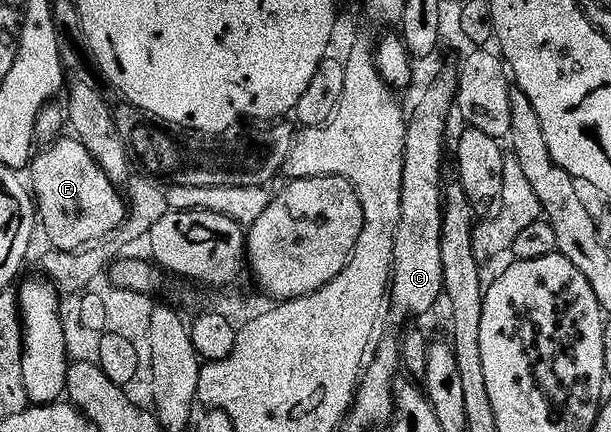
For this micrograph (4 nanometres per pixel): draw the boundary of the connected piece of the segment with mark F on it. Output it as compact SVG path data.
M62 138L39 154L41 156L30 164L30 191L36 202L39 227L48 235L55 251L76 248L84 241L103 236L120 223L128 205L125 193L106 175L102 166L98 166L80 140Z

